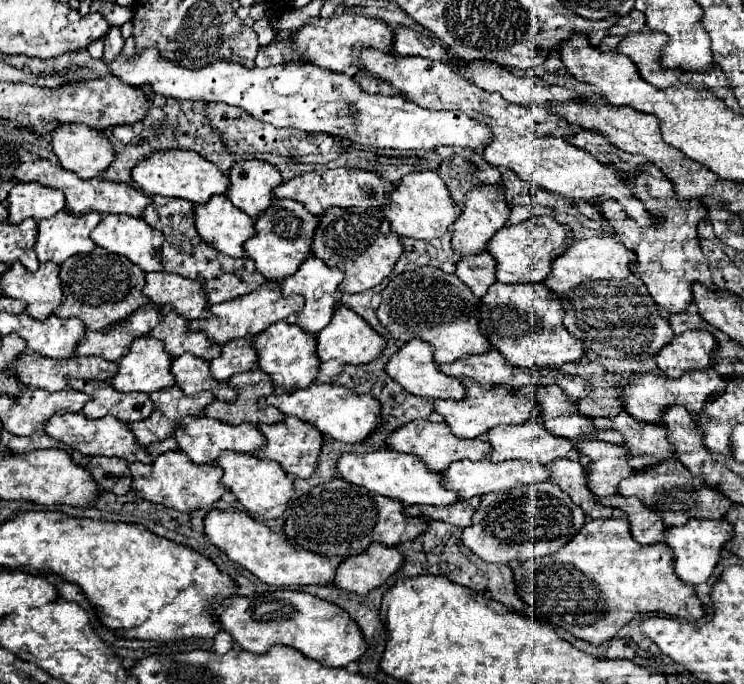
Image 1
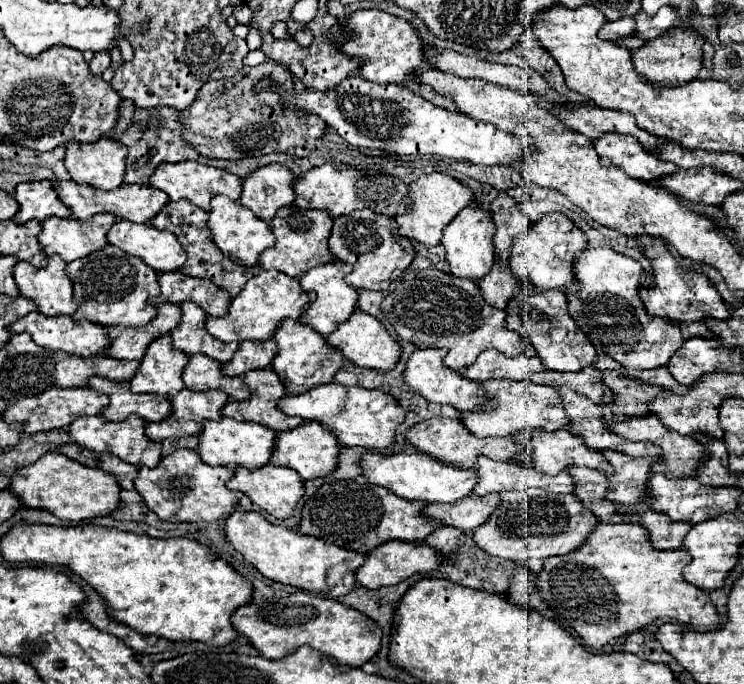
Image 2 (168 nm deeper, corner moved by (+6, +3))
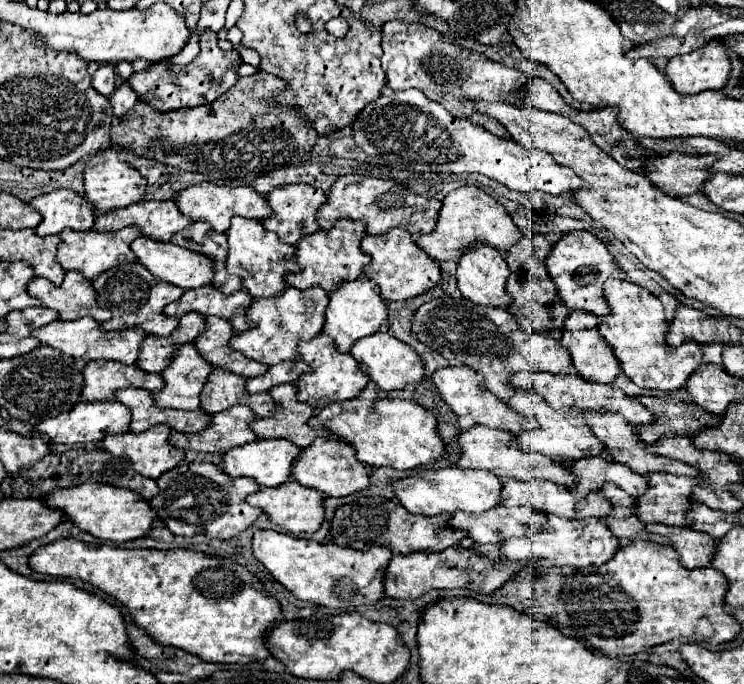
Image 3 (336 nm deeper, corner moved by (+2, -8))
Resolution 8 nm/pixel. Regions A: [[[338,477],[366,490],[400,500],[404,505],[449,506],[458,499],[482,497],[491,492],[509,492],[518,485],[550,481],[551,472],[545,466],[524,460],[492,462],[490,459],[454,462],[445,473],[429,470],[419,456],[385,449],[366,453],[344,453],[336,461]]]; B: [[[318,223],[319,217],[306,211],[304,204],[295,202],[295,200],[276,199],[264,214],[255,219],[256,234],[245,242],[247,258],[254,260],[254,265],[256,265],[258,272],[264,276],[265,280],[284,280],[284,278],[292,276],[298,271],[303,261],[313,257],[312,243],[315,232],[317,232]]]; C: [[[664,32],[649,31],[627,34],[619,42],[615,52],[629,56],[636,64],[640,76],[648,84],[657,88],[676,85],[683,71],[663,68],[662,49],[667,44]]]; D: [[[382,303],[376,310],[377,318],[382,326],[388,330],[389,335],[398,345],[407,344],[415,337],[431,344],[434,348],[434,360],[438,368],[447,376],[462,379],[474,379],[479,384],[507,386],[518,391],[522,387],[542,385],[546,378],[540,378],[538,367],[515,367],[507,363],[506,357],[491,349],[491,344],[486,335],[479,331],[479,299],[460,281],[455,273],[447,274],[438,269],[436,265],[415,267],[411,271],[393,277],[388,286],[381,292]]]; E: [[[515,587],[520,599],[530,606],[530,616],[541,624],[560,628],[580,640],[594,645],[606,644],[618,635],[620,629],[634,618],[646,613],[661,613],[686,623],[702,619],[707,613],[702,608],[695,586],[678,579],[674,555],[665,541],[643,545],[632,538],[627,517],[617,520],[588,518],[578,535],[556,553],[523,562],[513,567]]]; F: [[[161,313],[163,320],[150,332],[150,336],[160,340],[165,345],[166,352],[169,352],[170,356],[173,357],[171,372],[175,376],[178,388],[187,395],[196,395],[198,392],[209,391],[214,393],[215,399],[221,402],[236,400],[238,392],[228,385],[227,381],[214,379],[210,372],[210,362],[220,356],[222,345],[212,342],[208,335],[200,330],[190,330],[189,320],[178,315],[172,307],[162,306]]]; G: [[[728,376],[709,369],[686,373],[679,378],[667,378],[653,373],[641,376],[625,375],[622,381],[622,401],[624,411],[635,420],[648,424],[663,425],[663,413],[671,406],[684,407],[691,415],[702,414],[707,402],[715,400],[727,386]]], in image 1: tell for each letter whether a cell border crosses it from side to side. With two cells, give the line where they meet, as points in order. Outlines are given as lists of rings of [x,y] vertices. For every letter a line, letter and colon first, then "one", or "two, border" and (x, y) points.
A: two, border (443, 473), (442, 483), (447, 488), (455, 491), (459, 498)
B: one
C: one
D: two, border (490, 349), (478, 354), (468, 354), (450, 363), (438, 365)
E: one
F: two, border (173, 358), (188, 352), (209, 362)
G: one

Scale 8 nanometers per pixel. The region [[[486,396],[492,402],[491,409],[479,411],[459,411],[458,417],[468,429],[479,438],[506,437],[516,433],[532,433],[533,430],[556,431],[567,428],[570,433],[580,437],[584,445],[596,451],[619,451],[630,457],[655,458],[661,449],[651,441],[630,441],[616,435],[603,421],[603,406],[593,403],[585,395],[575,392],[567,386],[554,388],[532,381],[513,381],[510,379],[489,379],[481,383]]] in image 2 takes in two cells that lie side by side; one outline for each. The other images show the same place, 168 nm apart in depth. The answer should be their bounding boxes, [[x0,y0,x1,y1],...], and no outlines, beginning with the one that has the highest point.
[[458,379,569,438],[557,386,661,459]]

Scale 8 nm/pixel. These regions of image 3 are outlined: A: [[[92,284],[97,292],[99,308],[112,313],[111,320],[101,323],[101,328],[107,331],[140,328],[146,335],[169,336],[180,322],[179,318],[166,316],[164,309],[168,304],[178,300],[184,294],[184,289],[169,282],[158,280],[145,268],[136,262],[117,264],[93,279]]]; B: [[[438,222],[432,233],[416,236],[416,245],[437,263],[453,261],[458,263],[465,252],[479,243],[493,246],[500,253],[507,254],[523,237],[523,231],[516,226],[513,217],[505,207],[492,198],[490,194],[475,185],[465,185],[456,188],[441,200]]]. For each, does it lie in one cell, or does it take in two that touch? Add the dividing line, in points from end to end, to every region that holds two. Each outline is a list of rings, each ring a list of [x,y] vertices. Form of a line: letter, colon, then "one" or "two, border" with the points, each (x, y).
A: one
B: one

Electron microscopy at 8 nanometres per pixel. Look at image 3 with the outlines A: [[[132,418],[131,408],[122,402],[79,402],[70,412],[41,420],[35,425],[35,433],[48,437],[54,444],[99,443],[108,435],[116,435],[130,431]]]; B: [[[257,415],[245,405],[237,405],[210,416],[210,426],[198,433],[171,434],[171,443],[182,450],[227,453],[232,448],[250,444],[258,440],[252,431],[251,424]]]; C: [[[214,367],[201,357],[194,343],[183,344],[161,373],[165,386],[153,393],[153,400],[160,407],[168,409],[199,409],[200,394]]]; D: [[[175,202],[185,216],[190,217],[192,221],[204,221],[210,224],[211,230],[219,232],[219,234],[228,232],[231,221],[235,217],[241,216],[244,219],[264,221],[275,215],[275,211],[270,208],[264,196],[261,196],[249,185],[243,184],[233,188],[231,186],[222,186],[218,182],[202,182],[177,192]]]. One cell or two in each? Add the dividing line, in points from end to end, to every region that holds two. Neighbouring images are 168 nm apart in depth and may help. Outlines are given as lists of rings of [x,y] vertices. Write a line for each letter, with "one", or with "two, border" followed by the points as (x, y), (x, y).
A: one
B: one
C: one
D: one

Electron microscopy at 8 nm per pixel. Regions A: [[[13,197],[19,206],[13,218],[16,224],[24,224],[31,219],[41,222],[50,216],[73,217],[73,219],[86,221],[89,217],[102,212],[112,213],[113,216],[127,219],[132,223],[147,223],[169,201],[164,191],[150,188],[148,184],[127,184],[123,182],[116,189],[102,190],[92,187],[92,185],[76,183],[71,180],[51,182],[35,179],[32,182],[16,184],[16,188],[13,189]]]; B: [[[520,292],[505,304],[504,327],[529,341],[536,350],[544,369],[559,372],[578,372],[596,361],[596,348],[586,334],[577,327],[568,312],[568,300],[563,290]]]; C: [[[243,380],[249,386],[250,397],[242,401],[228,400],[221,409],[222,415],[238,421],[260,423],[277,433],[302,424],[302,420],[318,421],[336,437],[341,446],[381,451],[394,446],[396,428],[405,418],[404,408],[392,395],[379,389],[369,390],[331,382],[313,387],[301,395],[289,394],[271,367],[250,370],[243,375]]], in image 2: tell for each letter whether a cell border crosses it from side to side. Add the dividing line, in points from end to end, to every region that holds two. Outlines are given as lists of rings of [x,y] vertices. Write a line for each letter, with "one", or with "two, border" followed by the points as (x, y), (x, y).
A: two, border (53, 182), (52, 187), (57, 197), (69, 209), (71, 216)
B: one
C: two, border (287, 393), (275, 404), (287, 414), (297, 415), (303, 419)

